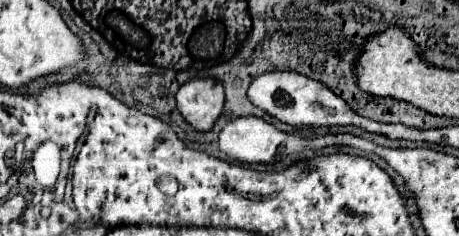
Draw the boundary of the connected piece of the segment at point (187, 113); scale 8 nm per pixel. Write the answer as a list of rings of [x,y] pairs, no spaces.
[[[192,79],[176,93],[178,111],[194,131],[210,131],[222,113],[224,87],[214,79]]]

